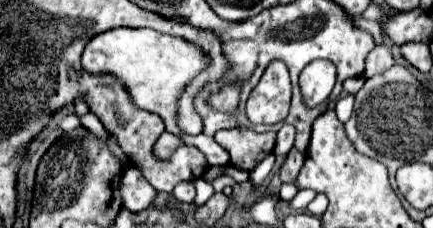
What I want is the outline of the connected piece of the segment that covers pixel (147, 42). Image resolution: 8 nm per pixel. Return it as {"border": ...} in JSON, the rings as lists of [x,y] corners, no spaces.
{"border":[[[113,28],[109,32],[91,38],[87,50],[83,52],[81,62],[87,72],[115,74],[127,88],[135,106],[159,114],[165,122],[167,132],[181,138],[185,144],[199,148],[207,156],[207,162],[211,166],[229,164],[229,152],[221,148],[211,136],[207,134],[191,136],[177,126],[177,110],[179,110],[179,98],[183,94],[183,88],[187,88],[187,84],[211,64],[211,56],[203,48],[199,48],[197,44],[185,38],[161,34],[151,28]]]}

